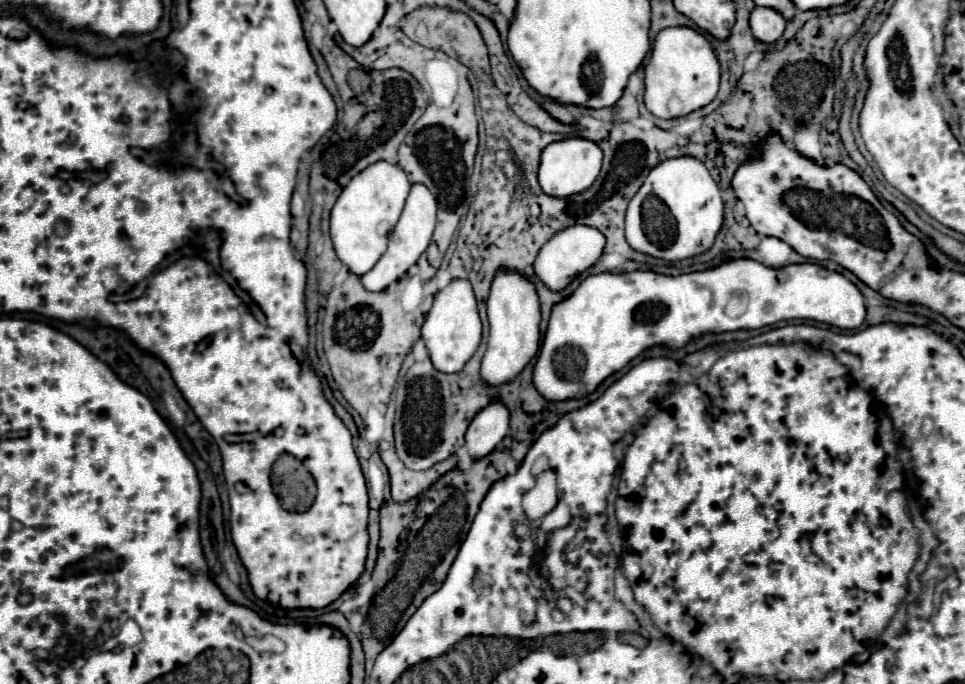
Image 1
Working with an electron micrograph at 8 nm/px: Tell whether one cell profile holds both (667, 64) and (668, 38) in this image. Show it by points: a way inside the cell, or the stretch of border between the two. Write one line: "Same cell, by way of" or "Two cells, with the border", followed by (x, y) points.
Same cell, by way of (665, 51)

